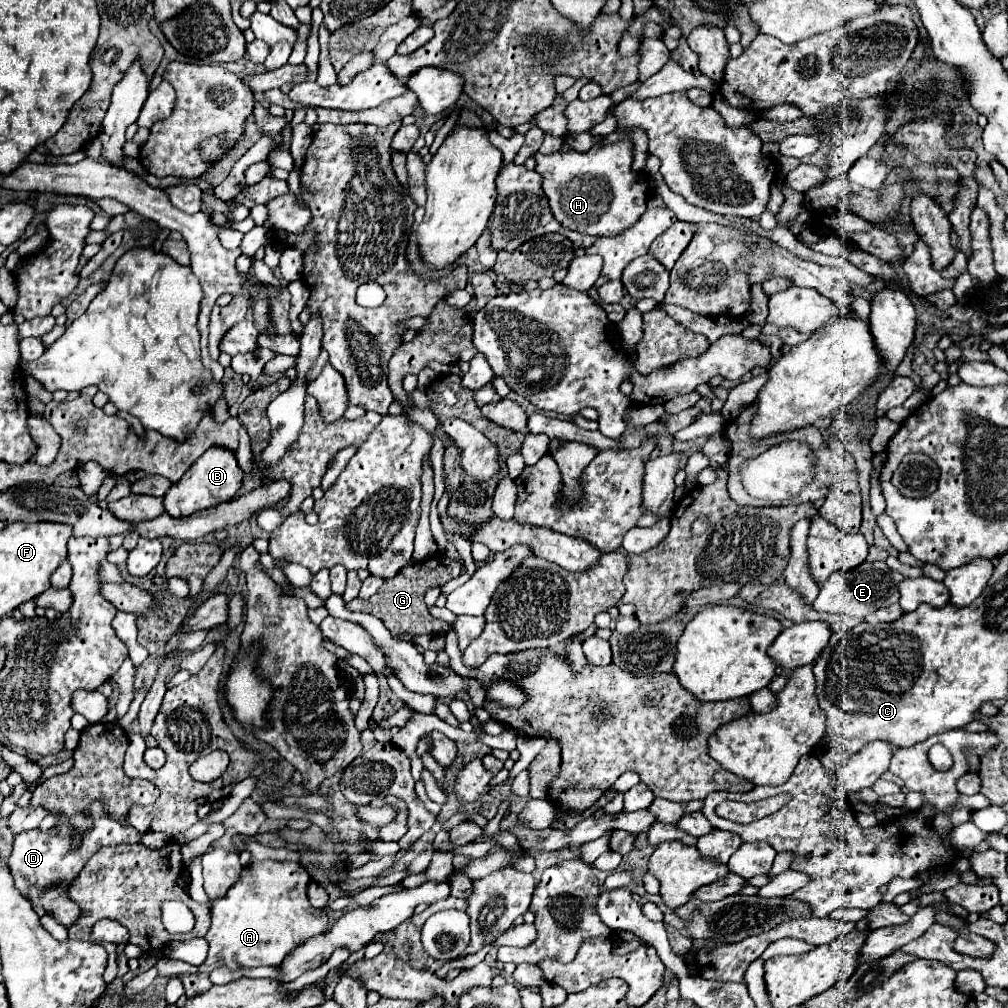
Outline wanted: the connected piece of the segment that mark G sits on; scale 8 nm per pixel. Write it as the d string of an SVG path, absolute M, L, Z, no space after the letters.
M436 551L428 559L404 567L398 573L398 577L386 579L386 583L370 599L360 599L360 597L352 599L350 603L346 603L346 609L376 615L390 629L390 633L404 631L404 633L416 633L416 635L432 635L432 633L444 635L450 631L450 625L430 615L428 607L424 605L424 591L430 585L444 585L446 581L450 581L450 577L454 577L454 573L460 573L460 569L462 569L462 561L450 559L446 553Z

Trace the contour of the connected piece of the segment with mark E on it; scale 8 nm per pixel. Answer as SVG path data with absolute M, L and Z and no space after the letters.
M864 561L862 565L854 567L852 571L832 573L820 585L820 593L812 607L818 611L826 611L826 613L846 613L852 617L866 617L868 613L874 613L874 611L898 601L898 597L900 597L898 583L902 579L904 579L904 575L888 569L884 561L874 561L874 563Z

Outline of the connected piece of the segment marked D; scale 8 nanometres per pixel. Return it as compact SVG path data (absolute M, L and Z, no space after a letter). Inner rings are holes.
M92 801L92 805L86 811L86 819L90 819L94 827L86 829L84 833L78 833L72 825L56 825L50 831L30 829L26 833L18 833L14 837L12 855L8 857L8 865L20 893L24 893L32 905L44 907L46 913L52 915L66 929L74 925L74 921L78 921L80 917L80 909L74 901L70 901L70 897L66 897L66 889L70 889L70 881L78 877L86 861L100 847L114 847L120 843L140 843L144 835L136 827L132 827L128 821L112 819L110 813L106 813L106 807L102 801ZM76 835L82 835L82 839L78 847L72 847L72 841Z

